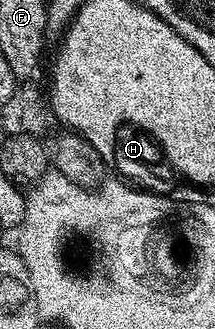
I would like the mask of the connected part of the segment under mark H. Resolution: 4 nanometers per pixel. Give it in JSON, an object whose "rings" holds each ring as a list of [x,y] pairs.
{"rings":[[[123,118],[115,126],[115,134],[111,134],[111,150],[107,150],[107,155],[102,158],[104,163],[113,171],[116,170],[118,177],[132,188],[148,191],[152,194],[170,196],[176,202],[191,202],[193,196],[198,195],[199,189],[195,183],[195,178],[190,178],[175,166],[171,154],[167,154],[167,149],[163,147],[163,142],[155,135],[155,130],[147,130],[147,126],[139,126],[139,122],[131,122],[131,118]]]}

